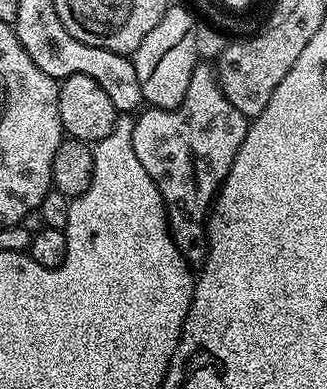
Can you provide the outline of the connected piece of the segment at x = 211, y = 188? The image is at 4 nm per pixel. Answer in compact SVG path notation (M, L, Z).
M196 65L193 76L189 80L189 92L185 92L185 100L180 109L157 110L144 109L143 115L138 115L133 128L133 152L137 152L137 160L145 167L145 172L157 184L157 188L163 197L163 204L167 207L169 229L171 239L177 244L181 256L192 268L202 267L207 259L207 236L205 233L205 215L210 211L215 195L223 185L225 176L237 156L237 148L241 148L241 140L245 140L245 132L249 125L249 119L225 96L223 89L219 87L219 76L214 65Z

